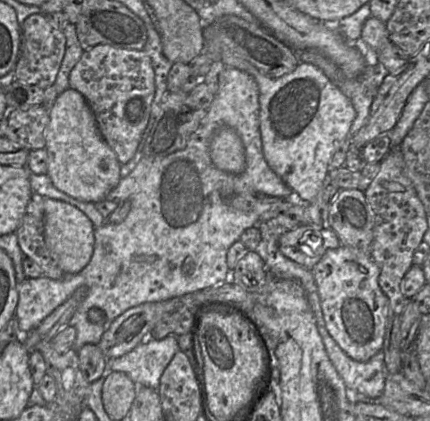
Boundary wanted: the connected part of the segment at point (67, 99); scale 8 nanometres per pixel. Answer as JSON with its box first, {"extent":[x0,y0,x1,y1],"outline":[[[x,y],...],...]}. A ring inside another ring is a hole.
{"extent":[45,89,121,203],"outline":[[[67,89],[57,96],[49,111],[49,118],[45,130],[47,175],[55,188],[85,202],[96,203],[106,199],[121,179],[121,164],[100,134],[93,111],[85,97],[74,89]]]}

